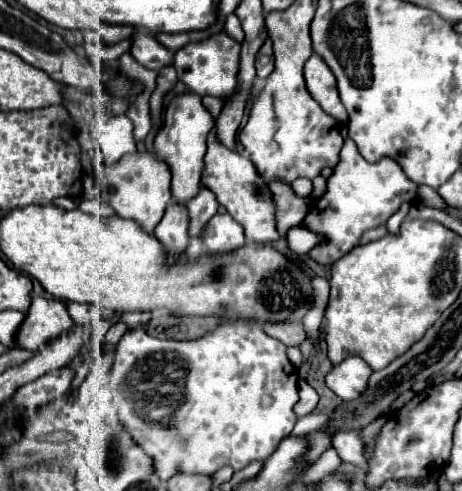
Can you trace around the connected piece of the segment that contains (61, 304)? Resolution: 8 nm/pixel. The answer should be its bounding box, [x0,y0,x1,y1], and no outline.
[17,297,77,351]

